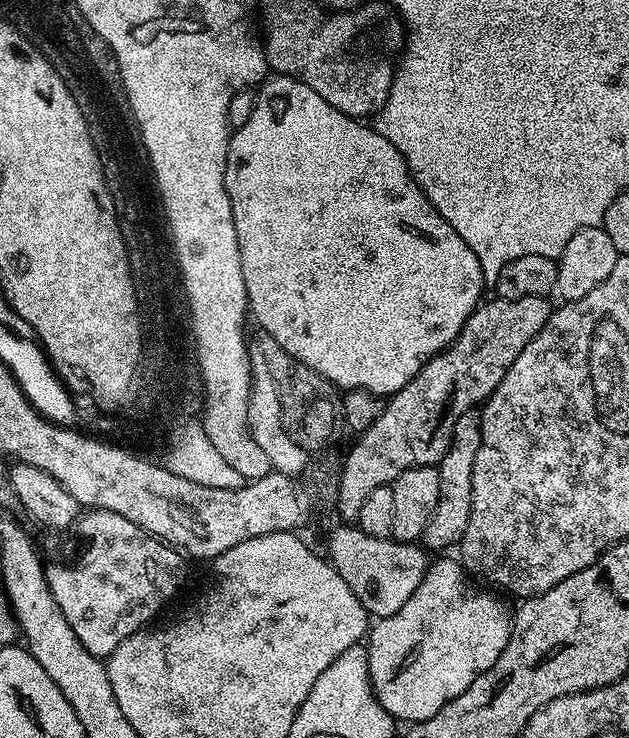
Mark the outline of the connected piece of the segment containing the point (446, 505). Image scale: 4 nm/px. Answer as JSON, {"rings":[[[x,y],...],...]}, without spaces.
{"rings":[[[475,411],[462,414],[452,431],[452,441],[446,454],[440,459],[440,493],[438,506],[430,518],[422,537],[425,549],[455,549],[466,534],[466,524],[470,522],[470,504],[472,502],[472,483],[474,482],[474,460],[478,458],[478,448],[482,446],[480,417]]]}

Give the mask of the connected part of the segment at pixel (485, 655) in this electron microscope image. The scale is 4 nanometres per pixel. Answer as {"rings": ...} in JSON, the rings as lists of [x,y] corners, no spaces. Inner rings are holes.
{"rings":[[[459,559],[440,560],[431,565],[423,582],[393,616],[377,619],[366,636],[368,650],[368,673],[376,701],[386,709],[397,722],[415,722],[434,718],[442,706],[446,706],[474,678],[478,678],[502,654],[506,642],[512,636],[512,616],[496,596],[483,592],[481,585],[474,582]]]}

